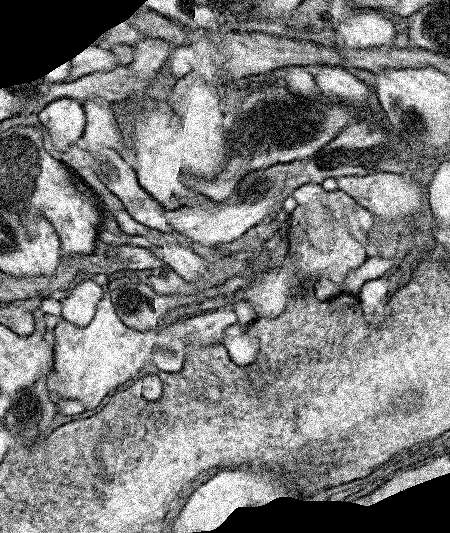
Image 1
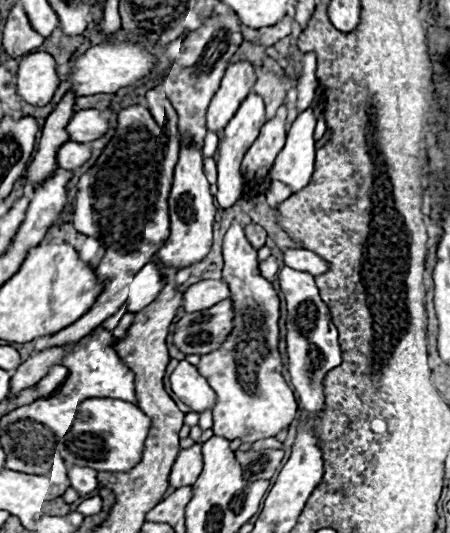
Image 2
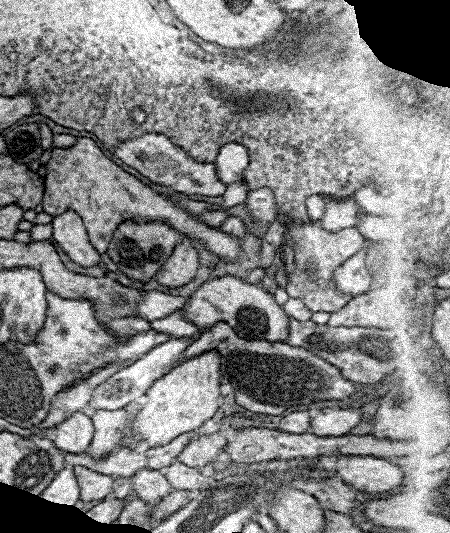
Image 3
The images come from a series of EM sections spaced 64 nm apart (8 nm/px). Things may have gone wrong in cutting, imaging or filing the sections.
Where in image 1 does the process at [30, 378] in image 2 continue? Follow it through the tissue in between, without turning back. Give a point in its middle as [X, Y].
[120, 180]

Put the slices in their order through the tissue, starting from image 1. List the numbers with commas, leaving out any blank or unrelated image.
1, 3, 2

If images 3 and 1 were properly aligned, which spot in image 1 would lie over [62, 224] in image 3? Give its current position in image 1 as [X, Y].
[73, 315]

